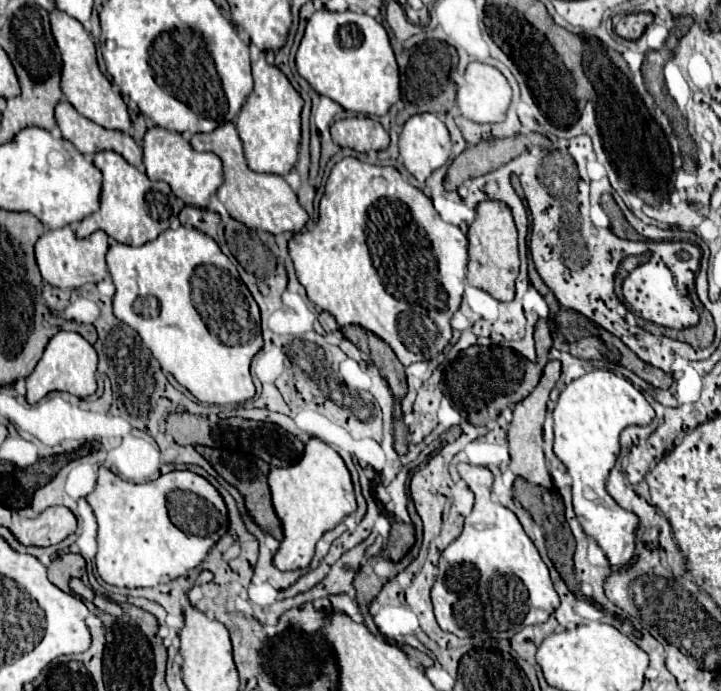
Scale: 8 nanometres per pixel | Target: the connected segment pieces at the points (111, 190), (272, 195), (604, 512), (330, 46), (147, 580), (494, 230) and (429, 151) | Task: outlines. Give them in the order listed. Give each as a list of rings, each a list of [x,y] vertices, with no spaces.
[[[115,152],[95,154],[93,164],[103,172],[101,208],[99,212],[79,222],[77,226],[79,238],[85,238],[95,230],[103,230],[121,244],[143,246],[145,242],[155,240],[161,232],[171,228],[173,210],[177,212],[179,206],[167,182],[151,182],[143,170],[137,170],[121,154],[115,154]]]
[[[225,122],[221,126],[217,126],[213,132],[209,134],[193,134],[191,136],[191,146],[195,150],[209,150],[215,152],[221,162],[223,162],[223,184],[217,190],[219,200],[223,202],[223,206],[227,208],[227,212],[251,226],[251,228],[259,228],[271,234],[281,234],[281,232],[299,232],[305,222],[307,222],[307,212],[299,206],[297,196],[293,194],[293,190],[289,188],[289,184],[283,180],[283,176],[277,174],[259,174],[253,172],[247,166],[245,154],[243,154],[243,142],[237,134],[237,128],[233,122]]]
[[[593,370],[561,392],[553,410],[555,420],[555,456],[565,464],[573,478],[573,506],[577,520],[587,536],[591,536],[605,552],[611,566],[629,562],[635,556],[635,530],[639,518],[623,510],[607,492],[605,480],[619,454],[619,434],[627,426],[645,426],[655,412],[645,396],[623,376],[611,370]]]
[[[319,10],[311,16],[307,22],[305,34],[301,38],[299,50],[297,50],[297,72],[311,84],[313,90],[319,94],[335,100],[349,112],[367,114],[367,116],[383,116],[387,110],[401,98],[399,92],[399,66],[395,62],[395,54],[389,44],[387,30],[381,22],[367,14],[359,12],[329,12]]]
[[[99,466],[97,486],[87,502],[99,524],[97,572],[113,586],[147,588],[185,576],[203,562],[223,528],[227,528],[227,508],[221,496],[205,478],[189,470],[175,470],[153,482],[133,484]]]
[[[483,200],[477,204],[477,216],[467,230],[469,238],[469,264],[467,282],[485,290],[501,302],[509,302],[515,296],[515,278],[519,274],[517,252],[517,228],[511,216],[511,208],[499,200]]]
[[[415,114],[411,116],[399,134],[399,154],[409,174],[413,174],[419,182],[425,182],[425,178],[431,176],[433,170],[441,168],[451,154],[451,138],[447,126],[439,118],[429,118],[435,114]]]

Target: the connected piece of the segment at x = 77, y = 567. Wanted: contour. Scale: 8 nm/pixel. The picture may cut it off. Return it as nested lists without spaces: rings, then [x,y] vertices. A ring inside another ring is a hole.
[[[61,554],[49,564],[47,570],[49,580],[63,592],[69,592],[69,580],[85,574],[85,560],[79,554]]]

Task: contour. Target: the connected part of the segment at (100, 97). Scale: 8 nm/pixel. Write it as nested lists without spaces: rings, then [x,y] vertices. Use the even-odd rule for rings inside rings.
[[[57,8],[49,12],[49,22],[51,22],[51,34],[61,54],[61,92],[67,98],[67,102],[81,116],[93,120],[99,126],[111,130],[123,130],[123,132],[129,130],[131,118],[127,106],[123,98],[113,90],[111,82],[101,74],[95,58],[95,44],[91,40],[91,34],[81,26],[79,20],[71,18],[67,12],[61,12]]]

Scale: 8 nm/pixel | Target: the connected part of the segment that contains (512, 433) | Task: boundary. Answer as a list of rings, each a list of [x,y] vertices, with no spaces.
[[[551,360],[545,370],[543,376],[537,384],[537,388],[525,398],[521,400],[515,410],[513,410],[513,422],[509,426],[509,452],[511,452],[511,472],[515,476],[521,476],[525,480],[529,480],[531,484],[539,484],[545,488],[553,488],[551,482],[551,474],[545,466],[545,458],[543,458],[543,420],[545,420],[545,406],[549,400],[549,392],[555,386],[555,382],[561,376],[561,364],[557,360]]]

